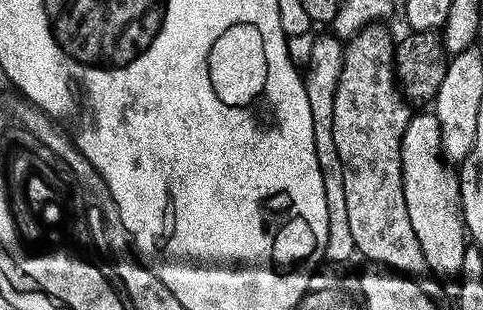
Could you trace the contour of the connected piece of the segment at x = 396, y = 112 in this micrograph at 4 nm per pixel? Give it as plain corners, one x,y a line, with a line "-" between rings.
363,27
358,34
350,36
345,44
340,81
336,85
336,101
332,101
332,141
336,141
336,153
342,162
344,201
348,208
348,225
352,229
355,252
371,259
374,262
371,264
381,265
391,272
401,273
417,281
423,291
425,287
430,287
431,276
427,274
426,258
412,229
412,221
408,221
400,161
404,129
410,124
412,111
395,80
395,40
390,40
389,33
382,27

